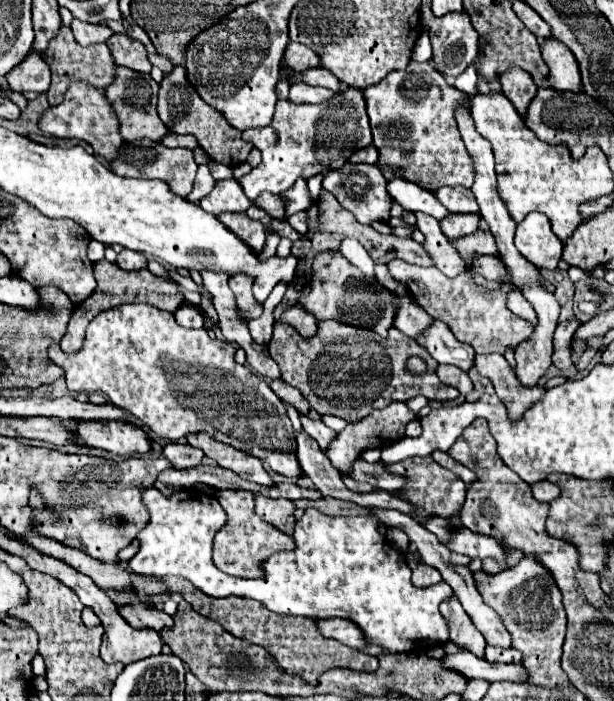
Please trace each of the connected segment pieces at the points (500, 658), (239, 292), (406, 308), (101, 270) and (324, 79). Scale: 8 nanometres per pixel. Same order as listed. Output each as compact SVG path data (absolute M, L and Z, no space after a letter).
M487 645L484 658L491 663L519 663L522 660L522 654L514 648L500 648Z
M234 274L230 278L230 290L236 296L236 304L242 306L242 310L250 310L254 318L262 314L262 306L254 306L254 296L252 296L252 278L246 274Z
M396 296L394 300L398 304L394 326L400 332L404 332L410 338L418 338L432 326L434 318L422 306L418 306L418 302L414 302L412 298L402 298L402 296Z
M100 260L94 264L94 276L96 276L96 290L92 292L90 298L86 298L86 302L78 304L74 308L74 314L70 318L70 324L68 324L68 330L60 342L60 348L66 352L66 354L74 354L82 348L82 342L84 342L84 332L86 332L86 326L92 322L94 316L98 316L100 312L104 310L110 310L114 306L120 306L120 304L138 304L138 302L144 302L144 304L150 304L150 306L158 306L160 310L166 310L166 312L174 312L178 310L178 306L184 304L184 296L178 288L172 290L170 284L166 284L164 278L158 278L154 276L148 268L144 270L136 270L136 272L122 272L118 270L118 266L114 266L112 262L108 260Z
M310 68L310 70L304 70L302 74L300 74L300 80L304 80L304 84L310 84L310 86L326 86L326 88L330 88L330 90L334 90L334 92L338 92L338 90L342 90L342 86L340 86L340 82L334 78L334 74L330 74L326 68Z

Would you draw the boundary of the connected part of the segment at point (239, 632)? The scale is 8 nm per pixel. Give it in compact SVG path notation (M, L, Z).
M178 576L162 578L170 586L172 592L180 592L184 600L202 616L216 620L224 630L234 634L236 638L248 640L250 644L262 646L268 650L268 654L274 656L278 668L282 668L286 674L300 676L306 684L318 684L318 676L324 674L330 668L350 668L350 670L364 670L364 672L374 672L378 668L376 656L362 654L354 648L348 648L340 642L334 642L330 638L322 638L318 634L318 628L314 626L314 620L310 618L296 618L296 616L280 616L270 610L266 610L260 602L248 600L248 598L206 598L200 590L194 590L190 582Z

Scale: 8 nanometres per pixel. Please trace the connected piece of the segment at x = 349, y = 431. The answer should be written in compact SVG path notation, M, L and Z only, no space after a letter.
M394 402L382 410L374 410L374 414L366 416L364 420L356 422L356 424L348 424L340 434L338 438L330 444L330 450L328 450L328 458L332 462L332 466L336 470L350 470L352 462L366 450L366 448L384 448L384 446L390 446L394 442L398 442L398 438L404 436L404 428L410 420L416 420L416 414L408 410L408 406L404 402Z

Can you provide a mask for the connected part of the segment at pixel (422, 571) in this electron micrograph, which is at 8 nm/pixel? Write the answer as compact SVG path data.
M422 564L422 566L410 566L410 568L412 568L412 584L418 588L428 588L442 582L442 576L432 566Z

